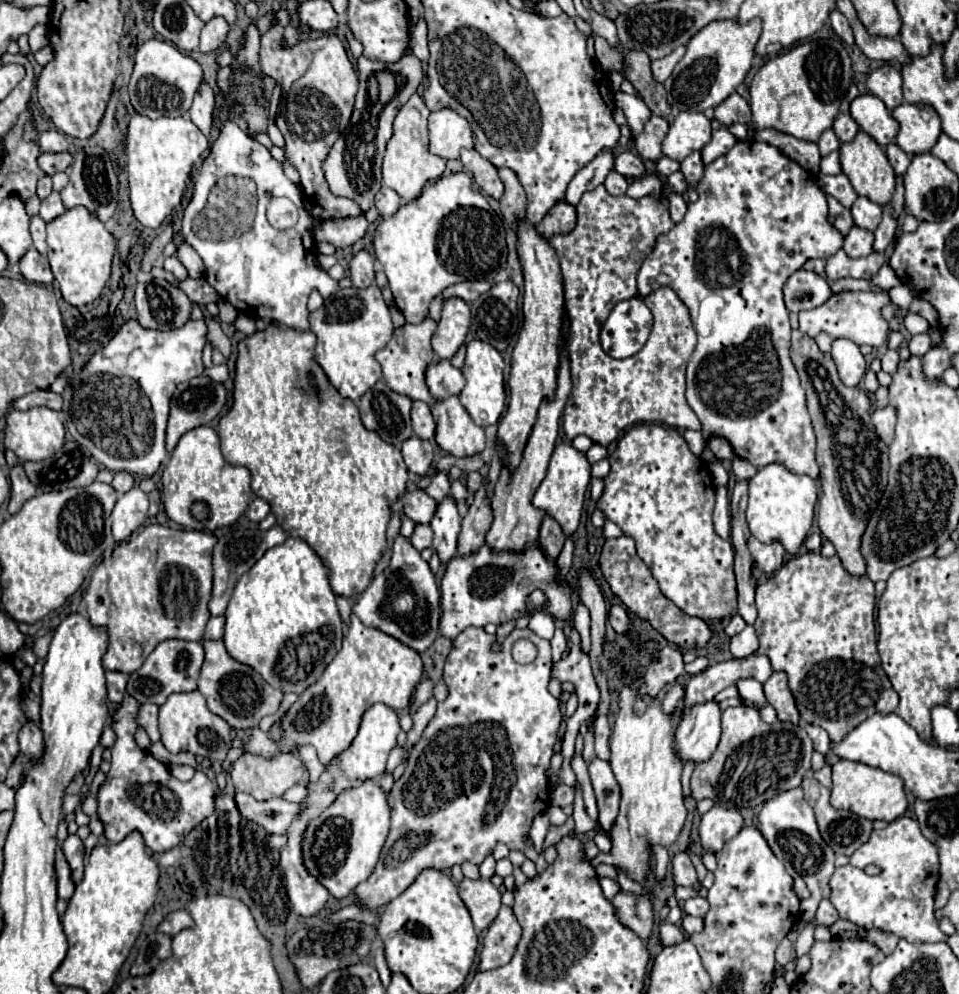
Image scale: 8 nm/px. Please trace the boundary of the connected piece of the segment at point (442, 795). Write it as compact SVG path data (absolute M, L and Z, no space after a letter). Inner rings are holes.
M469 627L459 637L455 637L455 641L453 641L453 649L451 649L451 653L447 657L447 663L445 663L445 669L443 669L443 681L449 687L449 697L443 703L439 703L435 717L429 721L429 725L425 727L421 739L415 743L415 747L411 751L411 757L407 761L407 769L405 769L403 777L399 781L395 781L391 793L387 795L387 801L389 801L389 807L391 807L391 831L389 831L389 837L387 837L385 847L381 851L381 859L377 863L377 869L373 871L373 875L367 881L357 885L357 889L355 889L355 895L361 899L363 907L381 909L385 903L389 903L391 899L399 897L417 879L417 875L423 869L449 871L453 865L461 865L463 861L471 861L475 865L481 865L485 861L485 857L489 857L493 853L497 843L505 843L509 849L523 851L529 845L529 841L531 841L529 831L531 831L533 819L539 813L547 811L547 807L549 807L547 769L549 769L549 761L551 761L551 755L553 755L553 745L557 741L557 729L559 729L559 723L561 723L559 703L547 689L549 687L549 679L551 679L551 667L553 667L551 645L549 645L547 639L541 639L539 635L535 635L529 629L513 629L511 635L501 643L501 651L493 651L493 641L495 641L495 637L485 633L481 627ZM519 639L529 639L537 647L537 657L529 665L519 665L511 657L513 641L519 641Z

